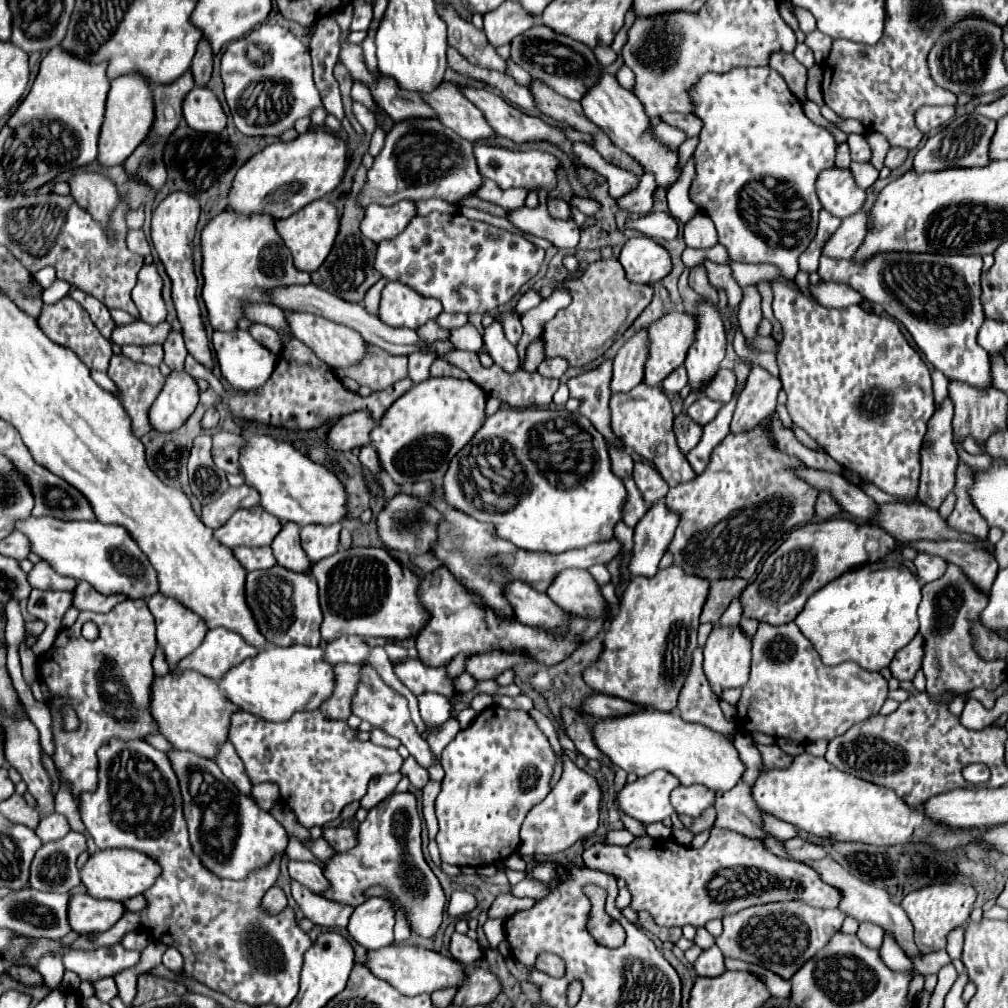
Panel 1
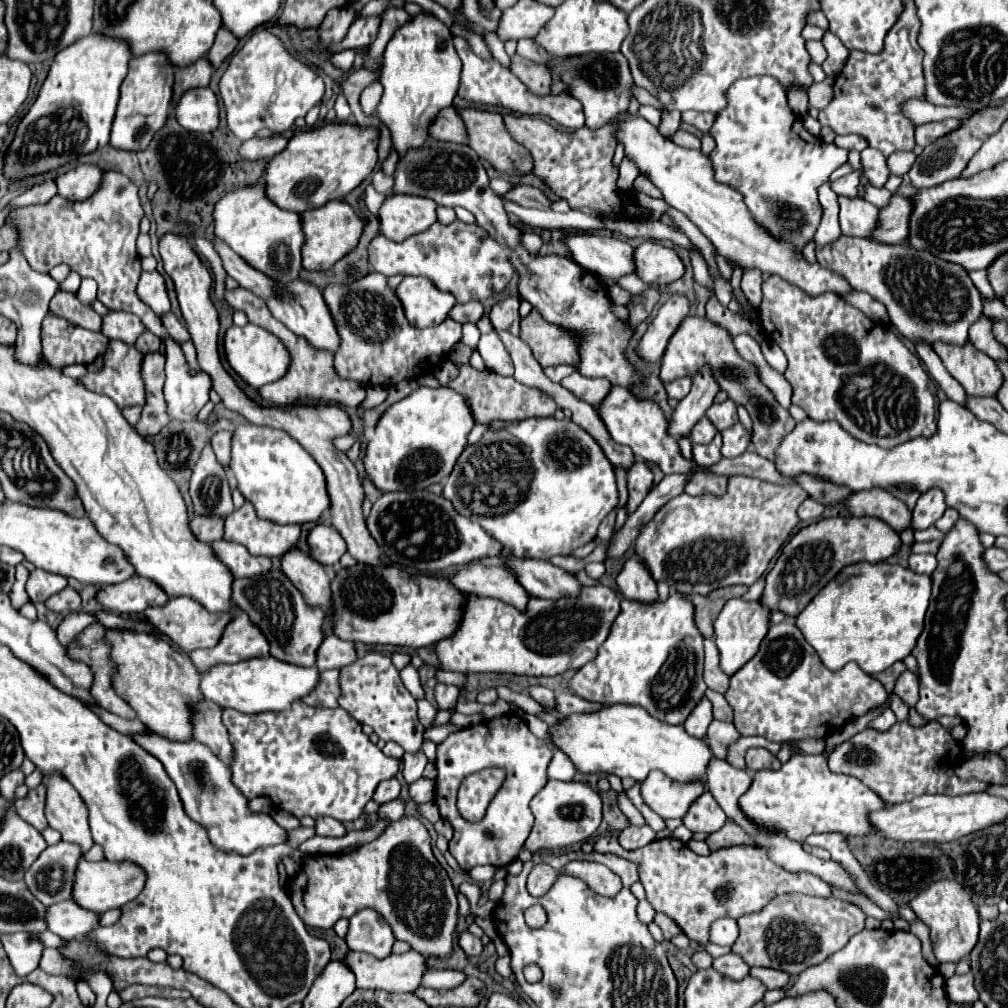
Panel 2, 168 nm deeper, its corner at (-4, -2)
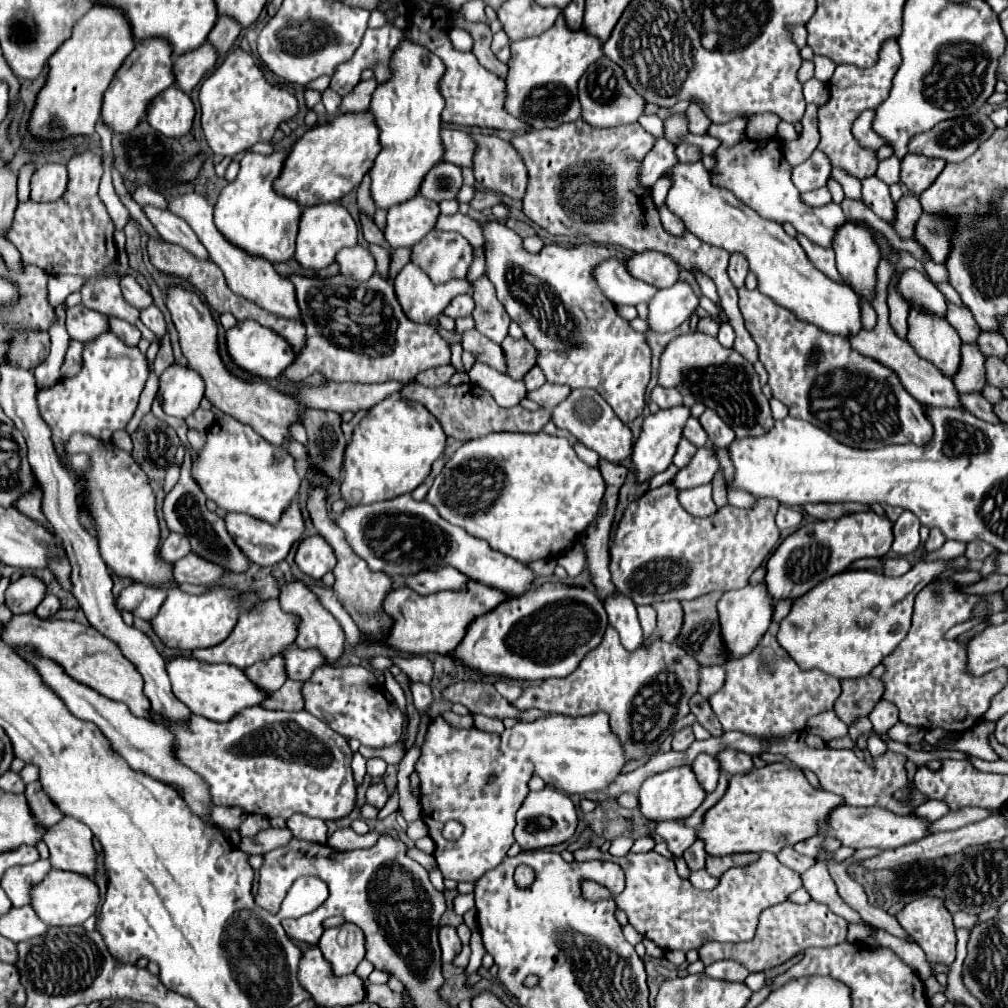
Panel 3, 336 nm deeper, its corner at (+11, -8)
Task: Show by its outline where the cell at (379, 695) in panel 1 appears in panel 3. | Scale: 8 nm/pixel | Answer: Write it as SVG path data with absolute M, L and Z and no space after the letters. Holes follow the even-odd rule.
M323 665L313 671L311 679L303 685L303 697L305 697L305 711L315 715L317 719L325 721L333 731L349 737L359 739L365 747L391 747L403 737L403 715L391 697L391 693L379 683L375 673L363 665L347 665L347 667L335 667L335 665Z

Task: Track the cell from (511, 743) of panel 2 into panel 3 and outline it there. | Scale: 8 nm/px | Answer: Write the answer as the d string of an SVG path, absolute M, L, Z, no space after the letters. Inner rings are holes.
M435 717L429 725L415 771L421 779L421 819L429 827L429 837L435 841L433 855L445 879L477 881L485 871L497 867L507 849L515 843L515 813L529 793L527 783L533 775L533 767L529 767L529 763L507 763L505 755L501 755L499 741L499 733L487 733L475 727L457 729L447 725L441 717ZM491 773L495 775L493 781L489 781ZM449 819L457 819L465 825L457 841L447 841L441 835Z

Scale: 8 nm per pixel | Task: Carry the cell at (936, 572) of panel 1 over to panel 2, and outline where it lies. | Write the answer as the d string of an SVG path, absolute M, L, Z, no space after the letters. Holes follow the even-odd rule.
M910 555L908 567L916 573L928 573L932 575L936 569L936 557L934 555Z

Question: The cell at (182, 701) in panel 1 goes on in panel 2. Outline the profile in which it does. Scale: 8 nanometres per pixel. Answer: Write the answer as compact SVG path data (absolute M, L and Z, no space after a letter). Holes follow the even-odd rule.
M108 629L104 639L110 643L110 661L114 663L112 687L114 691L136 711L138 719L156 729L156 733L164 733L172 739L192 739L192 723L188 713L188 701L200 701L204 695L200 693L200 673L192 665L192 661L178 653L166 641L138 633L130 629Z

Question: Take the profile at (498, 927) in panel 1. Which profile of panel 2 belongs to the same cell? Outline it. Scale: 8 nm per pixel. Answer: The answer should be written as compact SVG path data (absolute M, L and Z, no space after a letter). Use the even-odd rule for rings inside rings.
M428 969L422 975L422 985L432 987L432 989L454 989L456 985L460 985L460 981L464 981L464 977L466 975L462 971Z

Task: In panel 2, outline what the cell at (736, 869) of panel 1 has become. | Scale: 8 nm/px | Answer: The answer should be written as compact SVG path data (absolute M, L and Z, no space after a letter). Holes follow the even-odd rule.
M604 835L594 843L598 853L616 853L624 859L636 861L640 867L640 883L646 889L646 899L656 913L664 913L676 921L690 941L708 943L710 925L720 917L740 919L764 909L780 893L804 893L814 897L830 897L830 887L812 873L790 873L772 863L766 849L734 847L720 849L708 857L700 857L682 841L670 837L652 841L642 849L626 851L618 845L616 835Z

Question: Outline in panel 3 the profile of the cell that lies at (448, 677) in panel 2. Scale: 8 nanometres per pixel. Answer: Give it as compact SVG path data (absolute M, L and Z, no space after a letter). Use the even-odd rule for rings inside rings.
M393 657L393 663L401 667L403 673L409 675L413 683L429 683L431 671L429 671L429 659L427 657Z

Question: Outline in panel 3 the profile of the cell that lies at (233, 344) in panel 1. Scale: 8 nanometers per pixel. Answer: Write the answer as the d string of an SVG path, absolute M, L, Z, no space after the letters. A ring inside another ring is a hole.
M255 321L237 323L225 333L225 339L227 339L227 353L233 359L233 363L245 373L261 377L261 379L277 379L277 375L281 375L295 359L293 349L283 337L269 331L267 327L261 327Z

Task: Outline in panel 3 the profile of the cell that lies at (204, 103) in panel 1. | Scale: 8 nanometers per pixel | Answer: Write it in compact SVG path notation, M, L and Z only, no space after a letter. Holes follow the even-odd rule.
M171 85L153 99L153 105L149 107L147 115L149 125L169 137L187 135L193 127L193 119L195 105L191 97L175 85Z

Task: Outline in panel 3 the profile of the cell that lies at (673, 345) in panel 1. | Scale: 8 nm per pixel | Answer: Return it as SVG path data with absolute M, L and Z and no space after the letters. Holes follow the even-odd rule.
M695 331L671 339L661 353L657 381L661 387L677 387L687 405L701 401L703 405L715 409L717 415L735 431L737 439L765 435L765 431L773 429L775 419L769 409L769 399L761 393L759 377L753 371L753 365L747 363L735 349L725 349L715 337Z

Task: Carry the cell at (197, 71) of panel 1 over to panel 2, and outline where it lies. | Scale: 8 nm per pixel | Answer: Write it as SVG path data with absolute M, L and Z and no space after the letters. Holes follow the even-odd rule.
M222 27L222 29L218 31L218 35L216 35L216 41L214 41L212 49L208 51L208 59L210 59L212 67L218 69L218 67L222 65L222 61L228 59L228 57L236 51L238 43L240 43L240 39L236 39L228 29Z

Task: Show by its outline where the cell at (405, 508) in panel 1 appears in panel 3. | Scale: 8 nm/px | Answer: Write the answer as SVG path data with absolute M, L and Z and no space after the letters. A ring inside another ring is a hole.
M411 495L347 507L335 519L335 523L343 529L351 549L361 559L365 559L373 571L385 571L389 577L409 575L405 577L405 585L419 595L431 595L439 591L465 591L471 577L483 585L503 591L507 597L519 597L531 587L535 579L529 565L493 551L489 545L485 545L483 539L477 539L467 531L461 531L461 527L451 525L449 521L439 517L433 505L429 505L427 501L415 501ZM443 565L453 565L455 569Z

